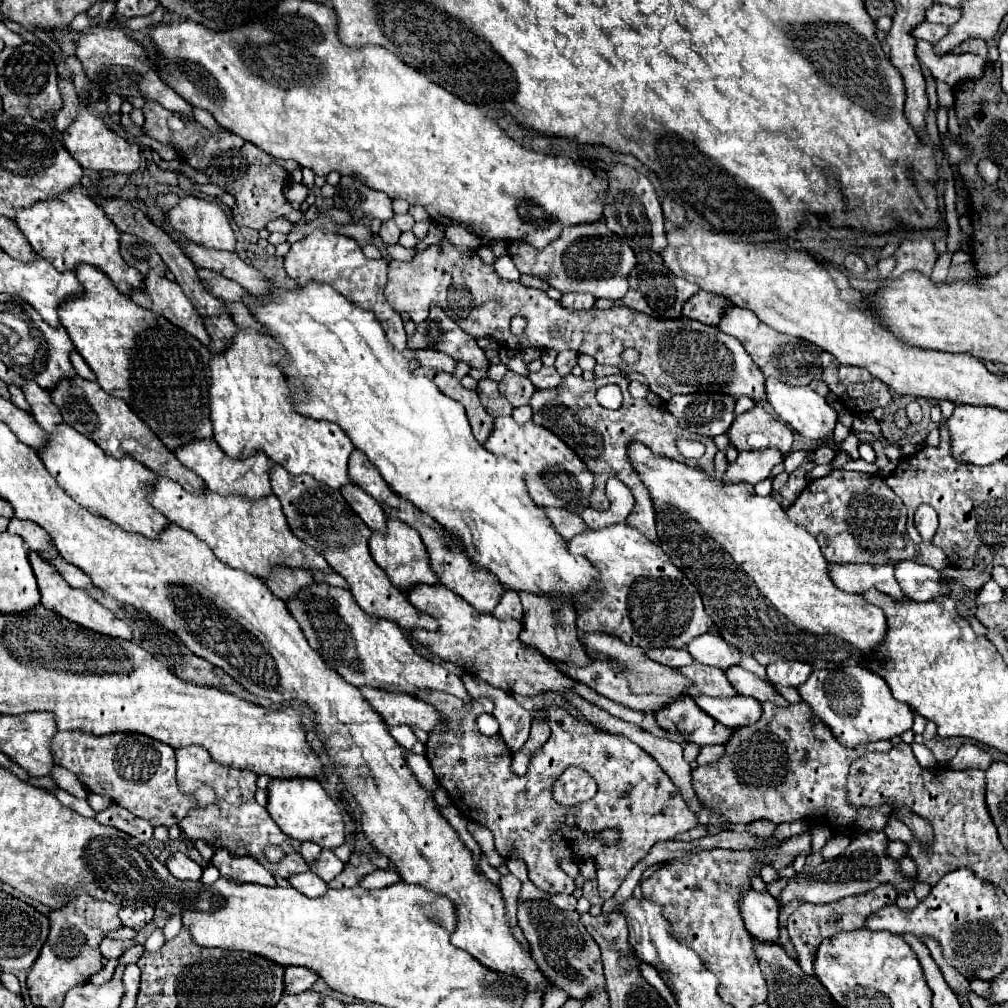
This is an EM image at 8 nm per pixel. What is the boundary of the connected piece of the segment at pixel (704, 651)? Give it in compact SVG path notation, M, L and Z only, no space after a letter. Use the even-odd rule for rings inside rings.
M711 634L695 636L687 644L687 650L695 662L715 666L721 670L739 662L739 652L733 650L733 646L729 646L721 636L711 636Z

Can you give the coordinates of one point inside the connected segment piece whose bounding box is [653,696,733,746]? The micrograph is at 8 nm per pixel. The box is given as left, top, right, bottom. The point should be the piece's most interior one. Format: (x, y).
(681, 716)

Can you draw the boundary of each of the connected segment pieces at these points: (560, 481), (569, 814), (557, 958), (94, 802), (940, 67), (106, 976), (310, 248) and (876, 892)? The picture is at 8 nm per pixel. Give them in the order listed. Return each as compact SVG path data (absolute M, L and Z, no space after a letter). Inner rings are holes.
M497 416L497 418L493 418L493 432L483 446L489 452L505 454L507 458L511 458L523 466L527 490L529 490L533 502L537 502L539 506L557 506L557 508L589 506L593 474L571 452L571 448L563 440L559 440L553 432L549 432L547 428L537 426L533 422L519 424L511 416Z
M415 692L415 698L431 704L439 712L439 722L447 730L433 730L429 732L427 750L425 756L439 780L439 786L447 790L451 802L461 810L461 814L477 824L483 824L493 832L495 838L495 850L504 860L523 860L529 868L529 880L545 890L545 892L565 892L571 894L575 884L573 878L569 878L561 868L559 860L571 858L575 862L581 862L585 858L595 858L597 864L597 882L599 882L599 894L607 900L613 898L617 888L623 884L629 870L649 854L655 842L659 840L675 840L677 834L687 832L697 826L695 812L685 804L679 790L673 786L669 776L659 768L659 764L645 754L645 750L637 748L637 744L625 740L623 736L611 736L607 732L599 732L587 722L581 722L579 718L571 716L565 708L553 706L547 708L547 724L551 726L549 740L541 746L541 750L535 752L535 758L529 764L529 770L525 776L517 776L511 770L511 750L507 748L501 734L495 736L483 736L477 728L477 716L487 712L493 714L493 700L491 698L473 698L469 702L463 702L459 698L453 698L451 694L443 692ZM565 766L581 766L587 770L599 790L595 800L589 804L563 808L553 800L553 786L557 778L563 774ZM603 828L617 828L621 838L615 846L603 846L597 840L597 832Z
M545 900L521 902L517 910L519 926L531 946L531 958L553 988L565 990L571 998L585 1000L599 988L605 988L601 952L585 926L579 922L577 912L565 912Z
M93 792L87 796L87 802L89 802L89 806L91 806L95 812L101 812L101 810L105 810L105 808L111 804L109 798L99 796L99 794L93 794Z
M917 40L917 58L921 64L925 64L931 74L937 80L943 80L951 86L955 86L961 80L979 80L985 70L985 60L977 54L947 54L947 56L935 56L933 48L925 40Z
M118 959L108 960L105 966L98 973L91 976L90 982L98 986L109 982L112 979L118 964Z
M315 228L301 242L291 244L291 250L285 256L285 270L297 284L305 284L309 280L319 280L319 282L331 284L337 292L347 296L357 306L361 306L365 310L373 310L387 334L389 344L395 350L405 350L407 334L403 330L403 320L397 312L393 312L393 308L389 308L389 302L385 300L385 294L383 294L385 282L387 282L387 268L389 268L389 262L385 258L381 258L381 260L365 258L359 244L353 238L335 234L335 232L327 232L323 228Z
M881 884L865 894L859 894L859 896L849 896L849 898L843 898L843 900L837 900L837 902L831 902L831 904L821 904L821 906L815 906L815 904L807 904L803 902L791 916L789 916L789 922L787 922L787 932L789 932L789 938L795 946L795 952L797 952L797 964L801 966L803 972L807 974L813 974L813 958L815 958L815 952L821 944L821 940L825 938L831 938L835 936L837 932L843 932L843 930L859 930L865 926L865 920L877 912L879 908L885 908L889 904L895 904L897 900L897 890L891 886L891 884Z

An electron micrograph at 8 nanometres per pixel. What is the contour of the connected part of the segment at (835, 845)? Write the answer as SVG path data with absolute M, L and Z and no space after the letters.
M835 834L835 836L827 842L827 846L821 850L823 860L833 860L833 858L841 856L849 846L850 842L850 837L842 834Z

